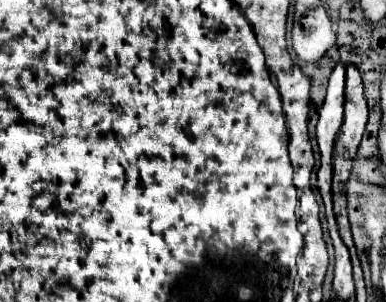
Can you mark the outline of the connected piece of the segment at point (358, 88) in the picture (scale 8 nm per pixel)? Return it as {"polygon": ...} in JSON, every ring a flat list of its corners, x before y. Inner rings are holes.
{"polygon":[[349,65,347,67,347,87,345,87,345,121,339,131,335,153,333,153,333,185,343,189,351,175,351,163,357,155,361,137,367,123,367,103,363,97,361,73]]}

